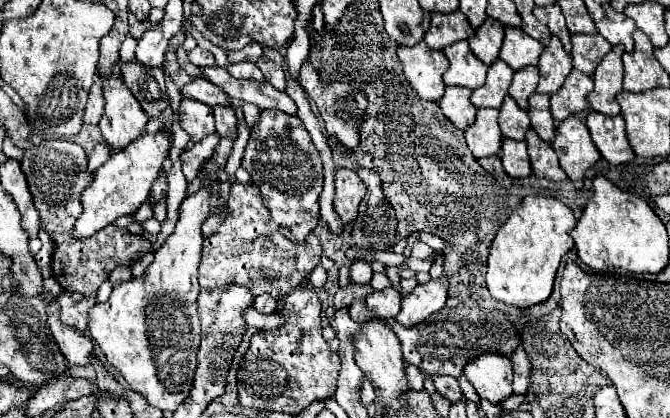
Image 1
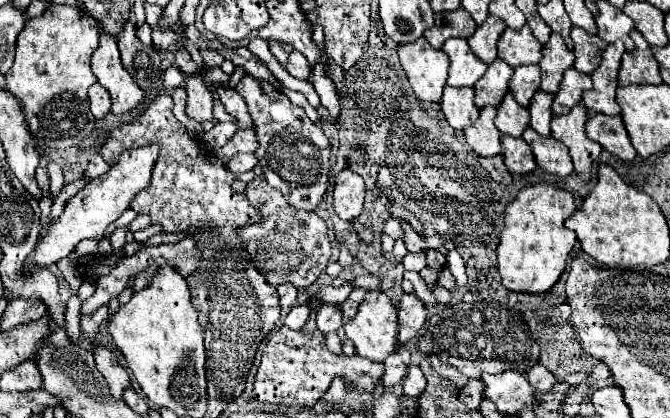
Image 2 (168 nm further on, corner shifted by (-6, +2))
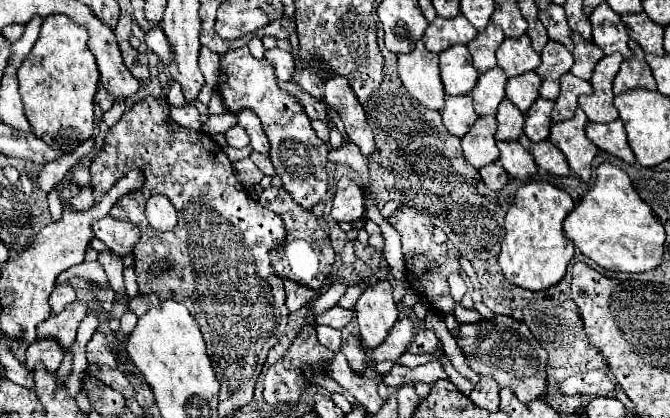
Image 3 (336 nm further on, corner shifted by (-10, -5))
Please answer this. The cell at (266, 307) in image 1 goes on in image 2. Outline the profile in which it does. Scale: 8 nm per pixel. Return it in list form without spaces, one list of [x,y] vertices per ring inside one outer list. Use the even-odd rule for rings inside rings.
[[[281,283],[281,285],[277,285],[277,293],[279,293],[281,309],[287,313],[291,309],[291,305],[295,303],[295,299],[297,299],[297,289],[291,283]]]

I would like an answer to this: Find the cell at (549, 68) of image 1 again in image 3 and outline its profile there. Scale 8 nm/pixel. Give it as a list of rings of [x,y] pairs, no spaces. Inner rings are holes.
[[[549,40],[547,46],[541,50],[541,66],[535,70],[541,78],[539,94],[543,98],[555,100],[559,96],[559,78],[565,72],[569,72],[571,66],[573,66],[571,52],[563,44]]]

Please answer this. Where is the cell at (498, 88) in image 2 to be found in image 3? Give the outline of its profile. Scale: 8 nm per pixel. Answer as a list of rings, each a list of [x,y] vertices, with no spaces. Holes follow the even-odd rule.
[[[499,66],[491,68],[485,74],[479,74],[479,80],[471,90],[477,116],[495,116],[499,102],[505,98],[505,84],[507,76]]]

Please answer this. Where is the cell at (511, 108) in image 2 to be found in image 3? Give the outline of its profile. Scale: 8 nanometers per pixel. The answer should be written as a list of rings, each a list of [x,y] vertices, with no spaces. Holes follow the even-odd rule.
[[[505,98],[499,104],[499,110],[497,110],[495,118],[497,118],[497,132],[495,132],[497,140],[519,140],[519,136],[523,134],[525,116],[519,112],[517,106],[513,106]]]

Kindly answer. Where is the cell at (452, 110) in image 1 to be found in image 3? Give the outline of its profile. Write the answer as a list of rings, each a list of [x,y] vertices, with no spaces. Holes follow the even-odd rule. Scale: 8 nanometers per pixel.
[[[445,96],[445,110],[443,110],[443,124],[453,134],[463,138],[467,130],[475,124],[477,114],[473,110],[471,96]]]

